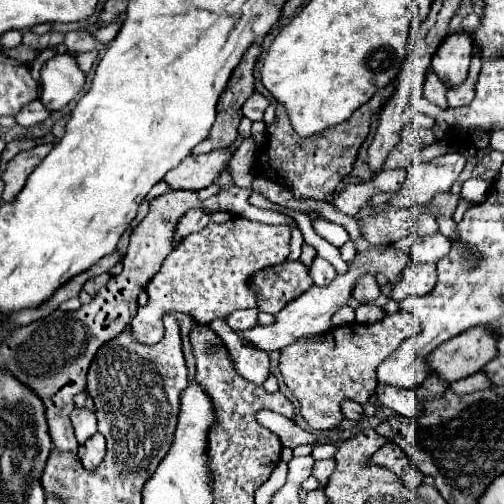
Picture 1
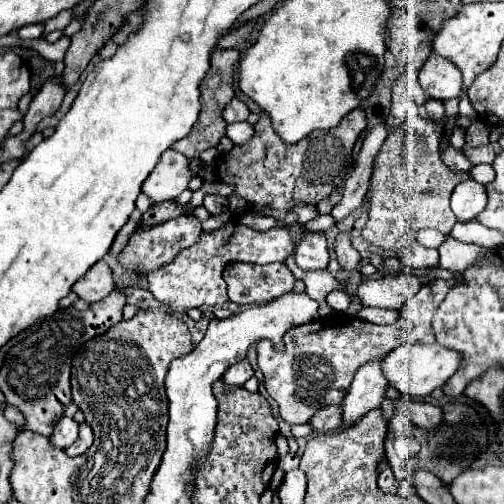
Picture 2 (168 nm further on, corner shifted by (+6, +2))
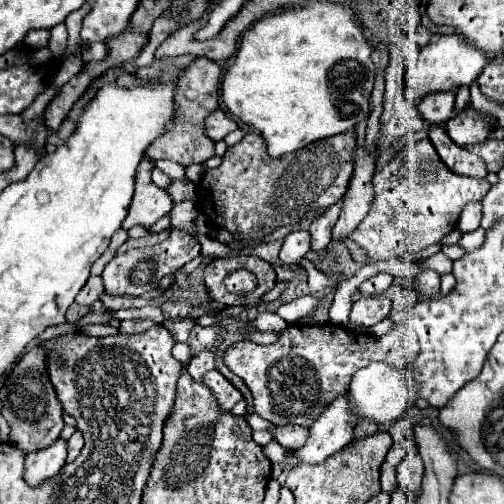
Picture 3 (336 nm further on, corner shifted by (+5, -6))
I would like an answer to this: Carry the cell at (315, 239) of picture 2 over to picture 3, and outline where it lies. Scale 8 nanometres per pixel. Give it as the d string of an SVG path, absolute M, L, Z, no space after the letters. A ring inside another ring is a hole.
M297 230L297 232L289 232L285 238L283 238L283 246L281 246L281 252L279 252L279 260L283 264L299 264L301 258L311 250L309 248L309 234L303 232L303 230Z

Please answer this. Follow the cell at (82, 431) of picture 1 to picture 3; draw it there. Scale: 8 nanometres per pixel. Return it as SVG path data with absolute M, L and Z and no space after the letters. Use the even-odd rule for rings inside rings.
M57 440L49 448L31 452L29 456L25 456L25 464L23 464L25 484L31 488L43 484L45 480L55 476L63 468L65 458L67 458L67 442L65 440Z

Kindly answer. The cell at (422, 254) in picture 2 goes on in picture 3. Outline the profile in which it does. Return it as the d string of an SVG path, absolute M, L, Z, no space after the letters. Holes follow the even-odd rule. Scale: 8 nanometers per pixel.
M425 270L417 276L415 280L415 288L417 288L417 296L419 300L427 300L427 298L435 298L439 294L439 274L435 270Z

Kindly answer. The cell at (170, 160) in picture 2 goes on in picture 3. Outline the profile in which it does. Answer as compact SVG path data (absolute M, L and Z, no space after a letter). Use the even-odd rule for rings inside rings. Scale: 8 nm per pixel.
M143 160L135 172L135 194L131 200L131 208L127 218L123 220L123 228L129 230L137 224L143 228L151 228L161 216L171 210L171 196L151 182L151 160Z

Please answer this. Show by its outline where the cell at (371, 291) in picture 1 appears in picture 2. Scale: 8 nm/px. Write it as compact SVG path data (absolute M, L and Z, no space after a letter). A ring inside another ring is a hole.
M340 232L338 234L338 238L336 238L336 244L334 244L334 250L336 250L336 254L338 254L338 262L340 262L340 266L342 268L346 268L346 270L350 270L352 274L358 274L360 270L360 254L352 248L352 244L350 244L350 232Z

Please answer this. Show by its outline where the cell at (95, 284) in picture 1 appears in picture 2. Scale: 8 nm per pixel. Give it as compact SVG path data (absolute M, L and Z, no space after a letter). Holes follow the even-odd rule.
M102 260L94 268L90 268L90 272L82 280L78 280L78 284L74 284L74 288L72 288L72 292L76 292L86 302L102 300L112 290L114 290L112 272L110 272L108 264Z

